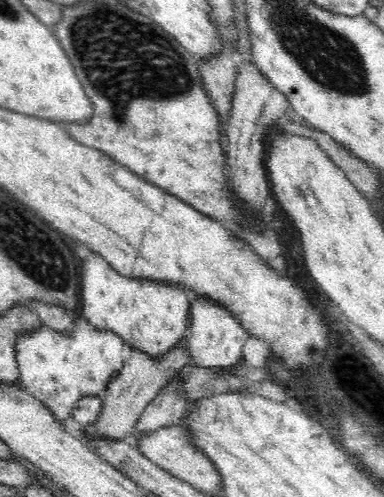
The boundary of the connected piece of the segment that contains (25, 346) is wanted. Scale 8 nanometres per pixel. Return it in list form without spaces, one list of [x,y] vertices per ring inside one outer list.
[[[82,314],[73,317],[71,333],[64,334],[46,325],[17,336],[16,357],[19,366],[19,383],[22,389],[41,400],[50,413],[64,424],[80,399],[88,396],[103,398],[112,372],[123,367],[124,339],[110,329],[98,329]]]

